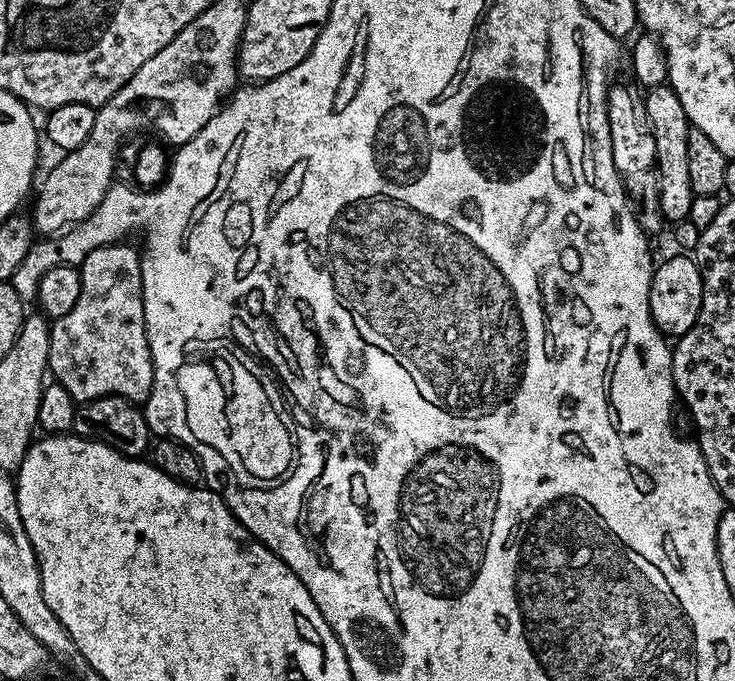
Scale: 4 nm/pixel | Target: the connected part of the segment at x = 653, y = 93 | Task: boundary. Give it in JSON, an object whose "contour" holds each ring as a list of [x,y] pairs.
{"contour":[[[667,83],[657,88],[647,89],[642,106],[648,115],[648,124],[652,128],[650,141],[656,147],[655,171],[658,173],[658,191],[661,214],[665,221],[687,221],[692,216],[694,197],[690,186],[690,165],[686,162],[686,138],[688,137],[688,115],[678,102],[678,94]]]}

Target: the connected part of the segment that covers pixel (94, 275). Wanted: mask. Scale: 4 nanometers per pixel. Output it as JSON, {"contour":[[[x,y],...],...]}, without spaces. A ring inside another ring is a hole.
{"contour":[[[128,242],[103,244],[89,248],[86,258],[78,266],[82,278],[82,294],[74,302],[70,314],[51,321],[48,337],[48,372],[57,384],[70,390],[70,398],[77,405],[97,400],[103,396],[121,396],[133,402],[148,399],[154,382],[154,366],[148,345],[148,331],[144,325],[144,287],[140,252],[132,249]]]}

